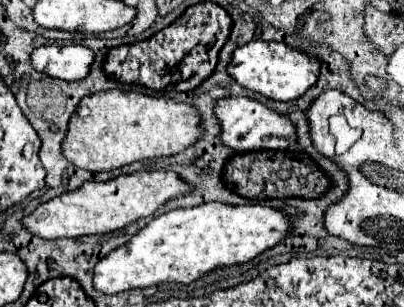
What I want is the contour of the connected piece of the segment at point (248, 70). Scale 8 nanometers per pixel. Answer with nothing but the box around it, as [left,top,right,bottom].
[228,40,318,102]

